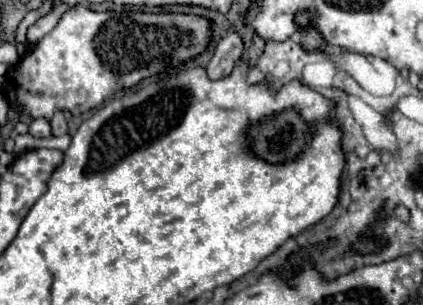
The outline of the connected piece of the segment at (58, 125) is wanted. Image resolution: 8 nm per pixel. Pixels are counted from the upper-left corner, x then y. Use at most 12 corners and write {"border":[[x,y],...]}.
{"border":[[56,111],[50,125],[54,135],[66,133],[66,117]]}

